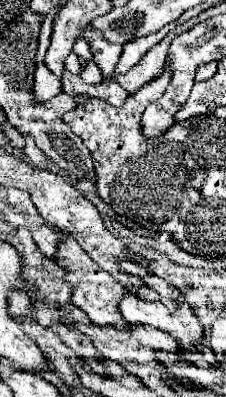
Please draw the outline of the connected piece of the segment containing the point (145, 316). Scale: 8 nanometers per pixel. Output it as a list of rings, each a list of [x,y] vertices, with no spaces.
[[[121,263],[121,269],[127,271],[127,273],[133,273],[133,275],[139,275],[143,277],[143,281],[149,283],[151,289],[155,289],[161,299],[157,303],[145,303],[141,301],[137,295],[125,295],[125,299],[121,301],[121,315],[125,319],[129,319],[129,323],[143,323],[143,325],[151,325],[151,327],[157,327],[157,329],[163,329],[167,333],[171,333],[173,337],[179,342],[189,343],[189,347],[193,349],[197,341],[201,341],[203,337],[203,329],[201,329],[201,323],[197,321],[197,315],[189,309],[189,303],[185,301],[185,297],[181,297],[181,293],[177,293],[177,289],[173,289],[171,285],[167,285],[165,279],[153,275],[151,271],[139,267],[139,265],[133,265],[133,263]]]

